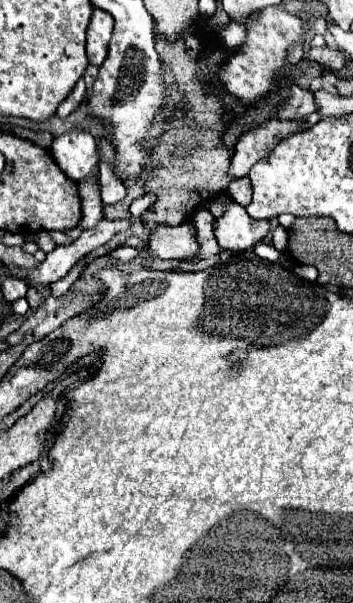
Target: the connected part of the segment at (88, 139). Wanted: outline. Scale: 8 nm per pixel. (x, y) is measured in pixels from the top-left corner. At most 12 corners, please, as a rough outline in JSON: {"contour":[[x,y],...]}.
{"contour":[[88,130],[54,138],[50,154],[74,182],[98,166]]}

